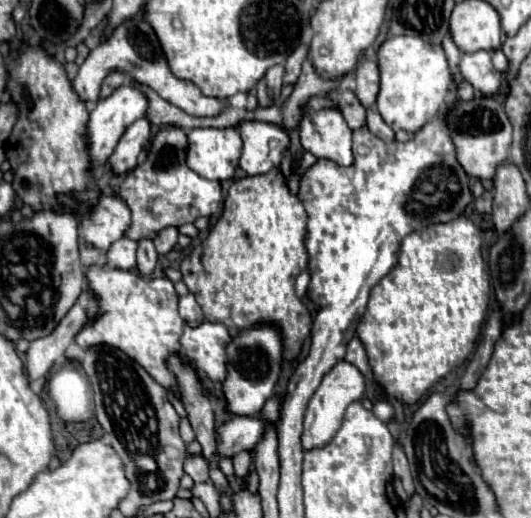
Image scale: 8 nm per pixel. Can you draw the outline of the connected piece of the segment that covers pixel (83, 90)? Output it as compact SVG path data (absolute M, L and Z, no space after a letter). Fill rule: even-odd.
M126 19L124 23L120 23L118 27L114 27L112 35L102 39L86 57L86 61L82 63L82 67L78 69L76 79L72 81L76 93L84 99L84 101L98 101L100 95L100 85L102 81L112 73L112 71L120 71L130 75L134 81L138 81L140 85L146 85L150 89L154 89L162 99L166 99L168 103L184 109L190 115L196 117L214 117L214 113L218 113L218 109L224 109L224 103L220 99L214 97L204 97L200 93L200 89L188 81L180 81L176 79L164 59L164 53L160 49L160 43L156 39L154 29L144 21L144 19Z

